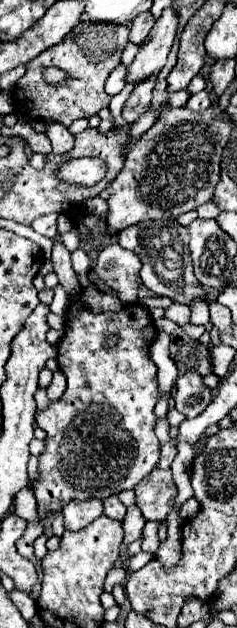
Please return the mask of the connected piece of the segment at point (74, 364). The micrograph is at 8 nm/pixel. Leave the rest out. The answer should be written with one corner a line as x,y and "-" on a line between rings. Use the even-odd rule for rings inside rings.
75,298
71,304
69,320
65,322
65,338
59,342
59,362
61,370
67,376
67,390
61,400
51,402
47,410
37,410
35,424
47,432
45,452
39,456
39,476
33,482
33,494
37,498
37,516
39,522
29,522
23,536
19,538
19,554
31,560
39,572
39,582
31,590
31,598
37,602
41,592
41,562
33,554
33,542
43,534
43,522
49,514
55,514
71,500
89,500
99,498
105,500
123,490
133,490
137,482
141,482
159,462
159,440
153,434
155,426
155,404
157,404
157,366
147,356
147,340
153,340
155,328
149,318
149,312
141,308
141,304
125,306
129,310
121,312
103,312
93,314
85,310
81,298
-
115,336
117,346
105,348
107,338

